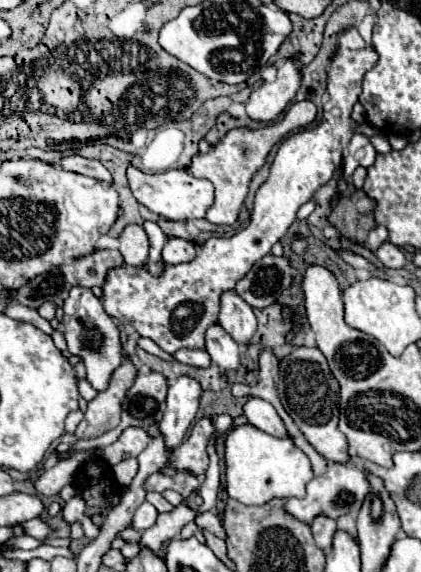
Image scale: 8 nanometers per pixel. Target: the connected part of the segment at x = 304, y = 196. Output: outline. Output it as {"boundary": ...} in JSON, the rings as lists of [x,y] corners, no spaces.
{"boundary":[[[349,25],[337,33],[337,49],[331,55],[327,67],[327,97],[323,101],[323,119],[315,127],[291,133],[277,149],[271,163],[267,181],[257,189],[251,221],[245,229],[233,237],[209,237],[197,247],[195,259],[179,265],[163,265],[161,277],[153,277],[147,265],[117,265],[109,269],[101,303],[109,317],[129,323],[143,337],[153,339],[163,351],[175,353],[177,349],[197,347],[203,349],[203,333],[207,325],[217,323],[219,295],[235,287],[247,269],[259,257],[267,255],[271,247],[287,233],[297,219],[297,209],[309,201],[315,191],[325,185],[335,169],[343,161],[343,149],[351,141],[351,111],[361,95],[361,81],[379,61],[373,45],[367,45],[357,31],[357,25]]]}

